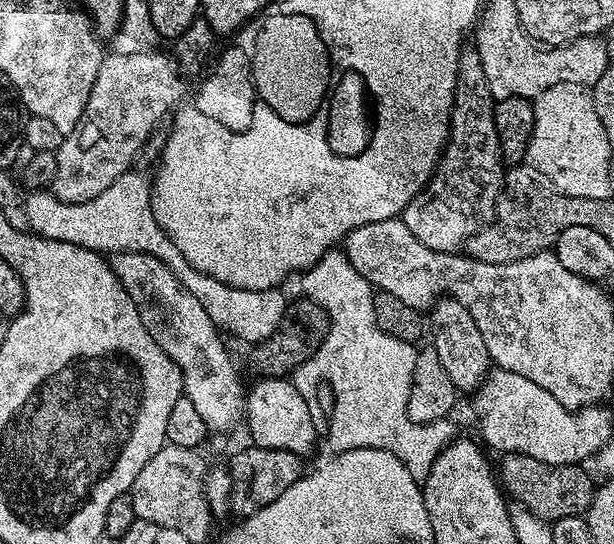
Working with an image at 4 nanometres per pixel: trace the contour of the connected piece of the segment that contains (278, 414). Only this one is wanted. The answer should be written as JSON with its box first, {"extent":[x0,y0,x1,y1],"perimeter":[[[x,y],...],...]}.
{"extent":[246,377,316,456],"perimeter":[[[260,377],[258,381],[255,383],[256,386],[252,388],[250,387],[249,393],[247,394],[247,413],[246,417],[248,419],[255,418],[255,422],[259,425],[259,438],[257,438],[258,445],[264,446],[267,450],[284,450],[285,452],[293,452],[294,454],[298,454],[300,456],[307,456],[307,453],[310,452],[311,449],[315,446],[315,418],[316,415],[313,413],[312,407],[309,405],[307,407],[307,402],[303,399],[303,394],[298,385],[294,381],[288,380],[286,377],[284,378],[262,378]]]}

